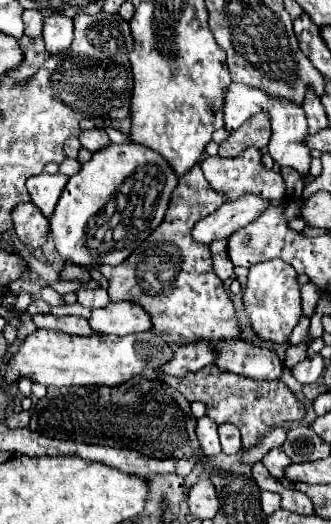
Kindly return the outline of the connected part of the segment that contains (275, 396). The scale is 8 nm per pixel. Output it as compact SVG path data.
M215 364L201 368L191 376L183 376L183 380L167 374L161 374L159 380L177 388L189 402L205 402L207 416L217 424L235 424L241 432L245 448L255 446L267 432L271 432L271 428L305 418L305 406L301 404L301 400L295 398L295 394L285 386L285 382L259 382L245 376L235 376L231 372L219 372Z

